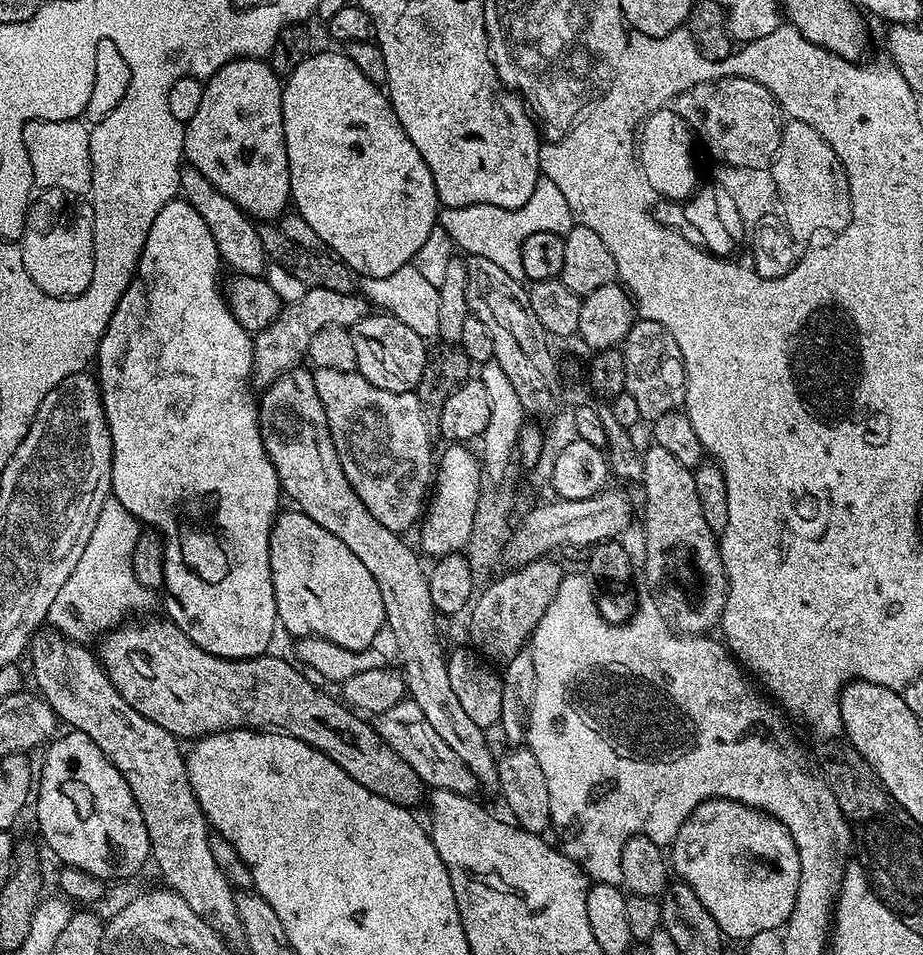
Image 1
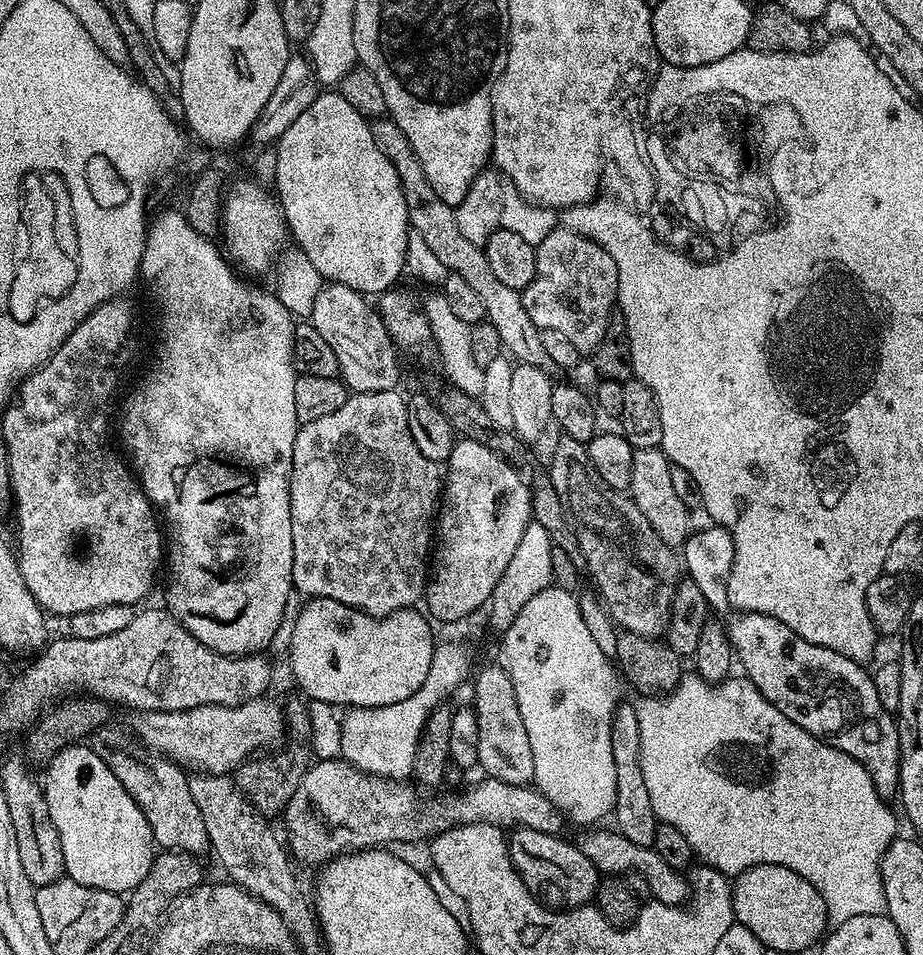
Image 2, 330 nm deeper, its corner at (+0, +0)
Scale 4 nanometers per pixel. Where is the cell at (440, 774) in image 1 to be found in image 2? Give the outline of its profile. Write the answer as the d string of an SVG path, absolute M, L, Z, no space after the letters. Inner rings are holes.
M614 828L609 830L591 829L578 846L589 858L591 864L595 866L597 872L607 876L626 876L630 873L643 876L647 885L650 887L652 900L655 903L664 905L674 905L679 907L683 905L690 894L690 886L687 879L677 869L669 866L668 862L663 861L654 848L636 846L634 842L626 838Z

